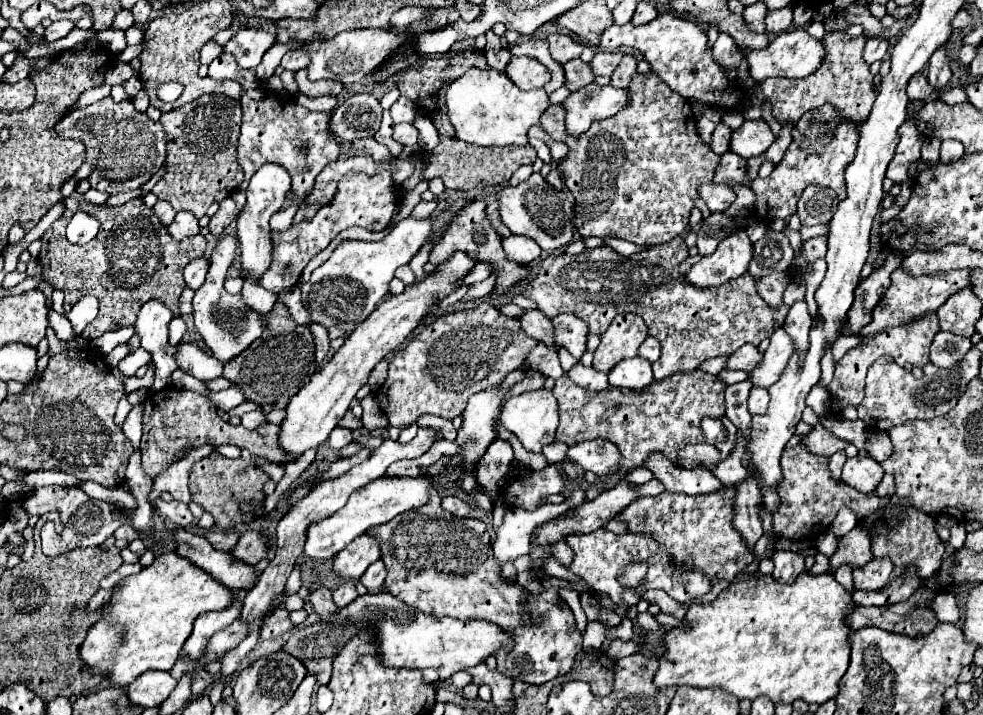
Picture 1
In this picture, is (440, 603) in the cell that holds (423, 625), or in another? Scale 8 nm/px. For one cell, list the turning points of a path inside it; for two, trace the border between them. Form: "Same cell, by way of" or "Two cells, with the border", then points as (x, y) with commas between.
Two cells, with the border (395, 597), (403, 600), (409, 606), (422, 611), (423, 614), (436, 615), (437, 618), (450, 616), (451, 618), (458, 619), (477, 619)

